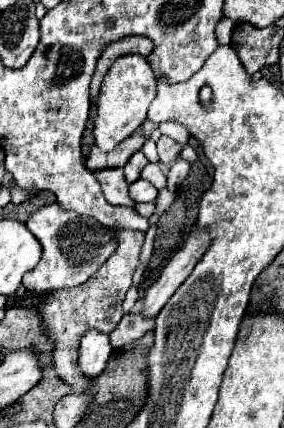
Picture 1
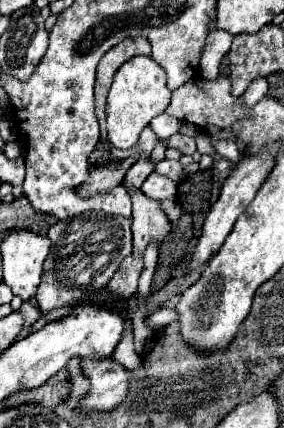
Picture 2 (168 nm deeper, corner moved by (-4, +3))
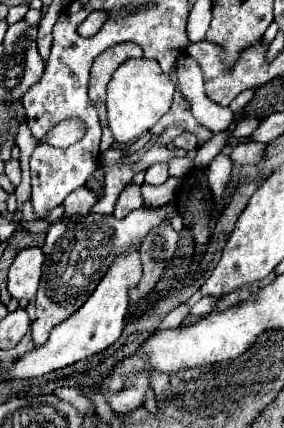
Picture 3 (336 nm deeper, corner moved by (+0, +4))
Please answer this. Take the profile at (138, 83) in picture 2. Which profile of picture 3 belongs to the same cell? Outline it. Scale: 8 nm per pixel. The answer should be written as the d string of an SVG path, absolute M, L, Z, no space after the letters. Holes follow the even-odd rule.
M134 58L124 62L108 84L108 126L114 138L126 146L146 134L168 110L174 96L174 82L166 76L156 60Z

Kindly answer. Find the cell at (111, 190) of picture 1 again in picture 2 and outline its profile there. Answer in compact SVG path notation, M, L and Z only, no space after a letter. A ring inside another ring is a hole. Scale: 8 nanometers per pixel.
M126 187L132 197L132 233L134 249L144 253L150 241L162 241L170 231L170 221L160 209L160 201L148 199L140 189Z

